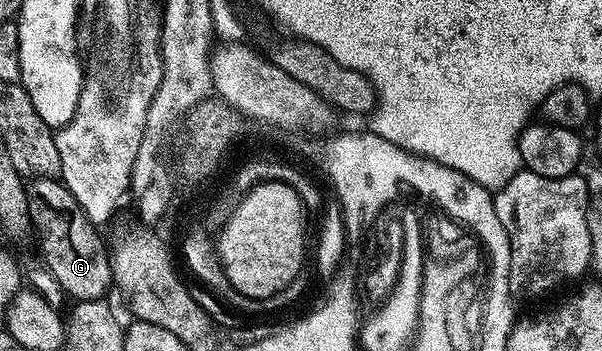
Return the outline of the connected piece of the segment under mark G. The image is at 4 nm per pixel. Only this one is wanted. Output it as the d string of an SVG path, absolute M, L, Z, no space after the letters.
M39 178L34 181L35 185L30 185L29 188L29 203L31 206L31 219L36 225L43 224L43 258L47 262L45 264L46 271L50 272L51 277L59 283L59 287L63 289L64 293L72 301L78 302L82 300L101 300L104 299L108 294L107 291L112 291L113 281L111 278L111 254L108 248L108 245L103 244L103 240L99 237L100 229L96 225L91 223L90 218L85 214L85 210L81 210L81 206L77 202L77 198L73 198L73 194L61 183L58 179L55 178Z

